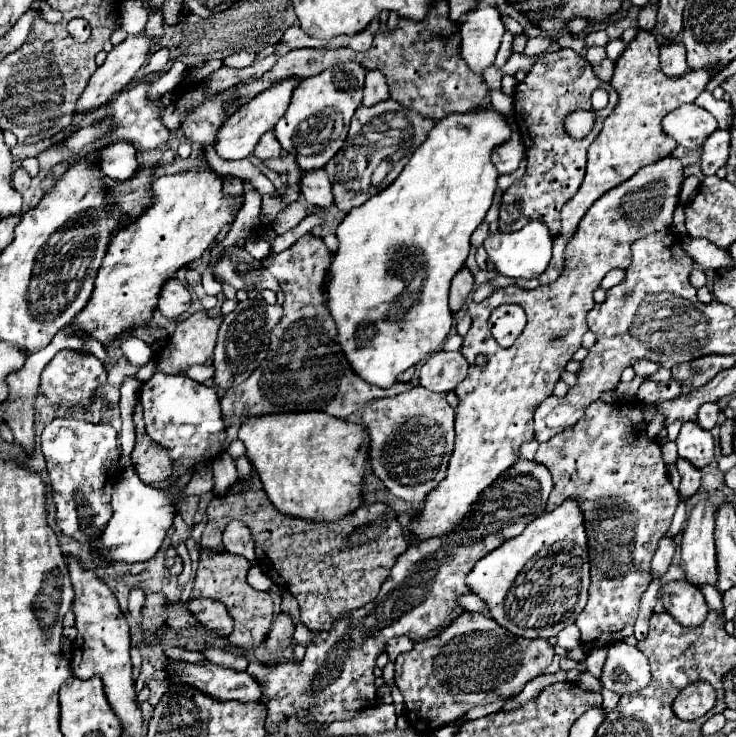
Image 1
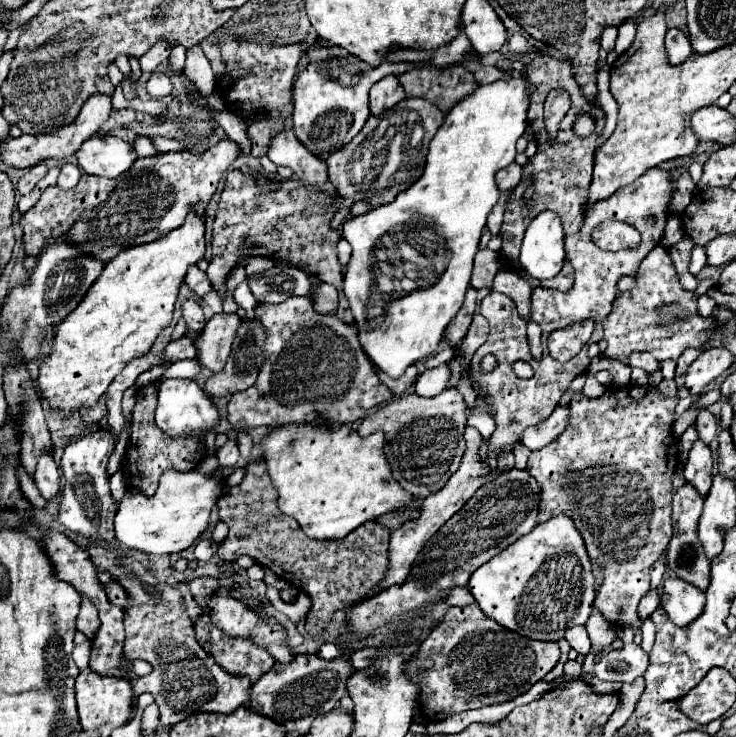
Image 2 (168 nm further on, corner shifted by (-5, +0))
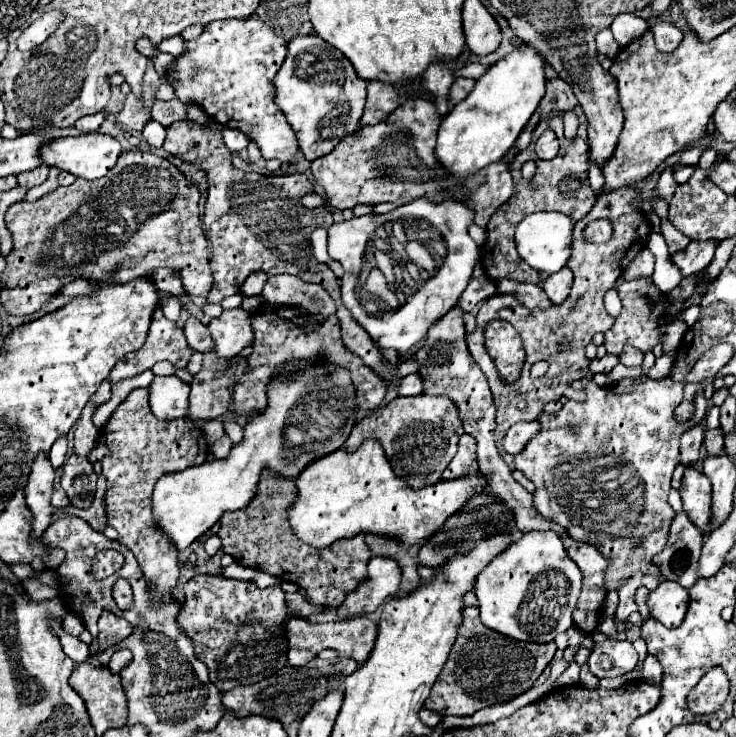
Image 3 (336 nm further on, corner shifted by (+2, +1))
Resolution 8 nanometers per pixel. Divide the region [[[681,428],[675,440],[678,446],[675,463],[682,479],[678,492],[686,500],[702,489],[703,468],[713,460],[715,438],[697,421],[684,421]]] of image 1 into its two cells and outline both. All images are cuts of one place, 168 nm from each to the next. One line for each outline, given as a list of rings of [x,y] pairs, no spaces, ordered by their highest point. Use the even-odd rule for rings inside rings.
[[[684,421],[676,438],[678,457],[688,460],[694,467],[703,470],[714,457],[715,438],[697,421]]]
[[[678,457],[678,460],[676,460],[675,463],[680,478],[682,479],[678,490],[679,495],[685,500],[689,499],[694,494],[697,494],[697,491],[702,489],[701,477],[704,472],[703,470],[694,467],[692,463],[684,458]]]

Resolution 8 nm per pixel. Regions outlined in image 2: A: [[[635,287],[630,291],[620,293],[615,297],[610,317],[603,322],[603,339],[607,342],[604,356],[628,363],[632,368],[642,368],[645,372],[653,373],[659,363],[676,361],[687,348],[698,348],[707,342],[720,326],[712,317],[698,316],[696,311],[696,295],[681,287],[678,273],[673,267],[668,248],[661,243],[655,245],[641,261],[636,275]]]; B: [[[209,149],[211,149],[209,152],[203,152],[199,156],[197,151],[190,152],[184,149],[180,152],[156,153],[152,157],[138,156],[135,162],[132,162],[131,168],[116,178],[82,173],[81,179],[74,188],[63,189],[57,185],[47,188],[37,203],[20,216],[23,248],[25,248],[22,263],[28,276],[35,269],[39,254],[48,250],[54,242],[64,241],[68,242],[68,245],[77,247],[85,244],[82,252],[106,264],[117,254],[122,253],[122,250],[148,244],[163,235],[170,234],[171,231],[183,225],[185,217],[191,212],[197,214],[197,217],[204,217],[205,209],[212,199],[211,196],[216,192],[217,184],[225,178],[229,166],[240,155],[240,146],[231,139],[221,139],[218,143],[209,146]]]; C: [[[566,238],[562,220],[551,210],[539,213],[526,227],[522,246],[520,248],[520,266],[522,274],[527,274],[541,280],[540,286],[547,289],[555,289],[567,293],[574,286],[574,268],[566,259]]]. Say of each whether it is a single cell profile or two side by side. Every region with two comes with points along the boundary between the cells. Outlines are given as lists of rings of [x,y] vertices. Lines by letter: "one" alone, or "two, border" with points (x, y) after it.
A: two, border (628, 362), (628, 357), (636, 350), (649, 352), (660, 362)
B: one
C: two, border (566, 259), (554, 276), (544, 278), (541, 281)

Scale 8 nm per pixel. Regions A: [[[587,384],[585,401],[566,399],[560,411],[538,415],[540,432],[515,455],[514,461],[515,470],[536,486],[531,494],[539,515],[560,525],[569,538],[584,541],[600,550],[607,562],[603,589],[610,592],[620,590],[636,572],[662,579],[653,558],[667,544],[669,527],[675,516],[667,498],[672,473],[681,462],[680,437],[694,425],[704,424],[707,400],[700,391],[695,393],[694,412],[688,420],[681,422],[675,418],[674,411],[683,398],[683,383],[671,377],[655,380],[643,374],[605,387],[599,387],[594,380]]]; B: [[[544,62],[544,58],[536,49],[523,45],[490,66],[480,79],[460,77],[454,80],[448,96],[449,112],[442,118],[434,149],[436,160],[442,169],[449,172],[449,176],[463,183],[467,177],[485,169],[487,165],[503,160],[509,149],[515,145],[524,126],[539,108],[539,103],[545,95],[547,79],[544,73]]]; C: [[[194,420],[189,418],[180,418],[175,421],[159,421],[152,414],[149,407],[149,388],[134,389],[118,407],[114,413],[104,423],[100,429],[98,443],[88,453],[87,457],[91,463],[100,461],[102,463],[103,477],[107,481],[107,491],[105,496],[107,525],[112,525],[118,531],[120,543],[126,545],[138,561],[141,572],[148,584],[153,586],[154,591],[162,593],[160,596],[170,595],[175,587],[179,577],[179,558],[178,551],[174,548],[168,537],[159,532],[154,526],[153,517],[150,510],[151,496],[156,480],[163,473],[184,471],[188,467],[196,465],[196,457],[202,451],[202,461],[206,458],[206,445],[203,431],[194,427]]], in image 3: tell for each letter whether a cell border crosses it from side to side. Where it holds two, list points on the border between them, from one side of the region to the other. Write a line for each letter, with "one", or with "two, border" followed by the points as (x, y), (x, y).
A: one
B: two, border (476, 80), (466, 96), (450, 106)
C: one

